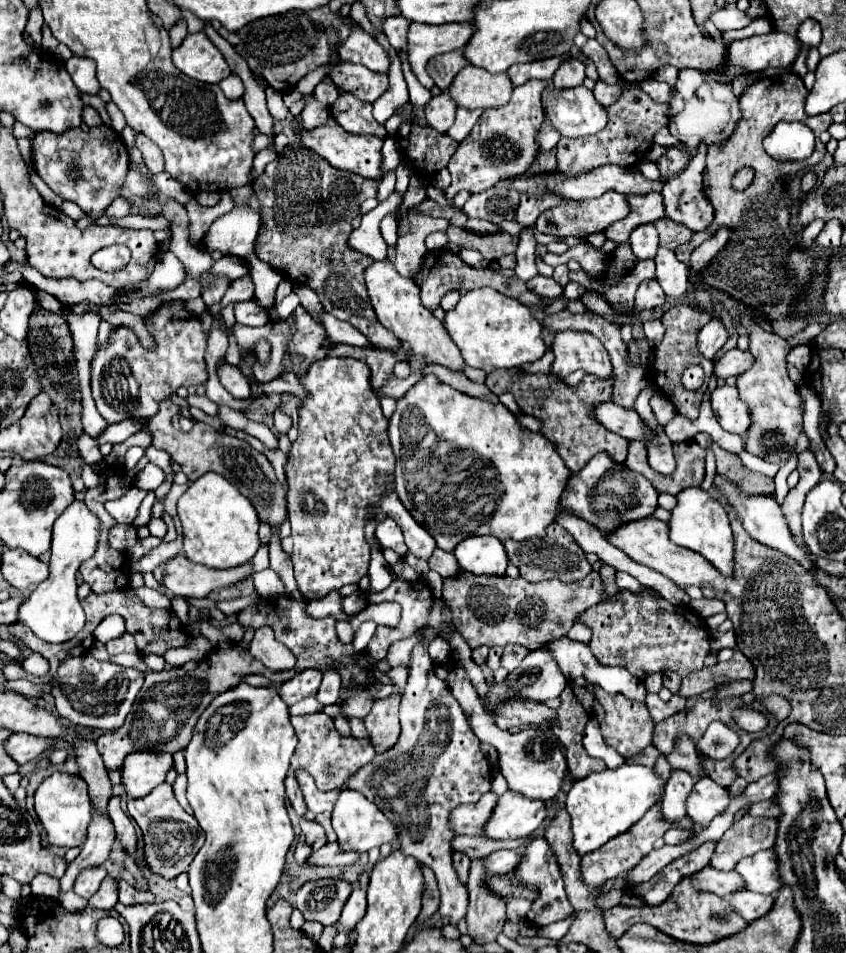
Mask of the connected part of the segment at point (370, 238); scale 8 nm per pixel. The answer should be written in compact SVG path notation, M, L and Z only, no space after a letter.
M393 193L387 201L379 203L371 213L363 215L363 221L361 221L361 227L355 229L349 239L347 239L347 247L353 249L353 251L359 251L367 257L373 257L375 261L379 259L385 259L387 257L387 245L381 237L381 231L379 231L379 223L381 219L393 211L397 207L397 193Z

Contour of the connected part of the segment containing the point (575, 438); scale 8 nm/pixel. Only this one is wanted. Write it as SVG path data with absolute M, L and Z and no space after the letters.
M493 371L487 375L485 385L489 391L495 395L501 395L505 387L515 395L517 405L525 415L533 415L535 419L541 421L541 435L555 443L557 453L565 461L565 465L571 469L571 473L579 473L591 457L597 453L609 453L609 457L615 463L625 463L627 459L627 447L629 441L621 439L621 435L613 435L611 431L605 431L599 423L593 423L589 419L587 411L593 407L593 403L605 403L611 401L611 387L613 387L613 377L601 379L597 375L585 375L581 381L581 387L569 387L555 375L517 375L517 371Z

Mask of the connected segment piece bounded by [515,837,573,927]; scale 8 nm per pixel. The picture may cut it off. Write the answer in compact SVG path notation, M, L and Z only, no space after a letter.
M543 837L531 839L531 843L527 845L527 851L525 851L525 859L521 861L521 867L517 867L515 875L521 879L523 885L529 885L531 889L539 891L539 897L533 901L531 911L526 915L526 920L537 927L545 927L545 925L551 925L555 921L561 921L561 919L573 915L573 905L569 903L569 899L565 899L565 889L563 889L561 871L557 867L557 859L549 851L549 845Z

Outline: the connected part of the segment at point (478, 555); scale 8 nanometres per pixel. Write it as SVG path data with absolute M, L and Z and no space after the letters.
M467 537L455 547L453 555L461 569L473 575L505 575L509 563L503 543L493 537Z

